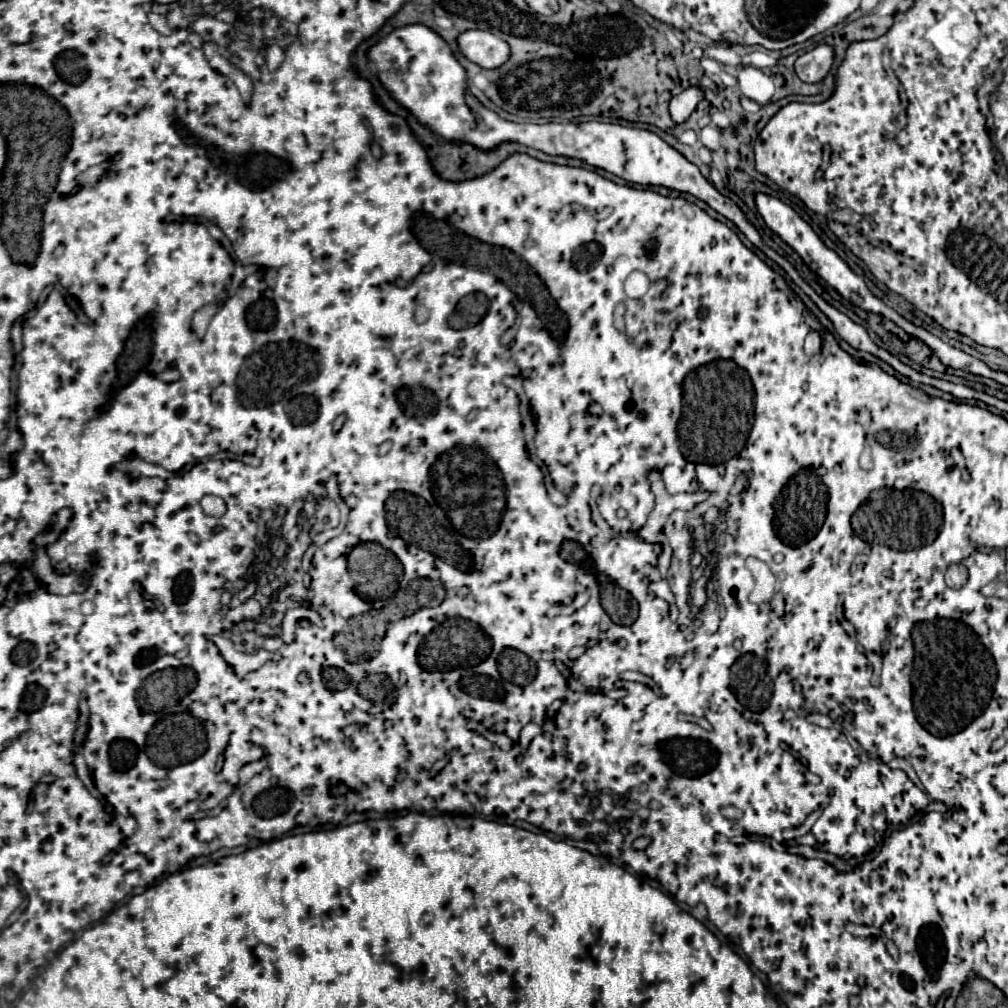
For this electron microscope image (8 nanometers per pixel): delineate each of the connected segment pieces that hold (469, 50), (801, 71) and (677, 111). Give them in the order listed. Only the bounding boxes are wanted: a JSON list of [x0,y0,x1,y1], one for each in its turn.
[[457,29,509,69],[795,45,835,83],[669,87,703,125]]

